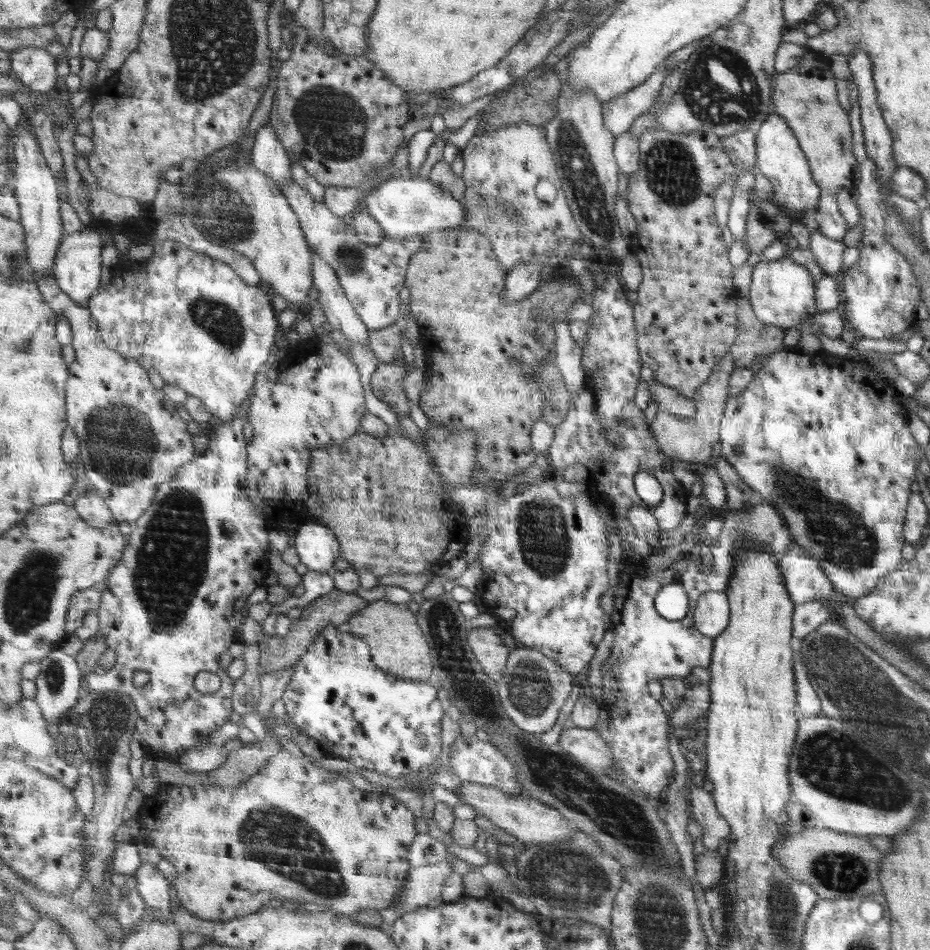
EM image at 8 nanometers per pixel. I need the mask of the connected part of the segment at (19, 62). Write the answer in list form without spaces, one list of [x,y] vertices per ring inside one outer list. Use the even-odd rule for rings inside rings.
[[[21,46],[13,50],[13,76],[33,92],[55,96],[57,90],[57,56],[39,46]]]

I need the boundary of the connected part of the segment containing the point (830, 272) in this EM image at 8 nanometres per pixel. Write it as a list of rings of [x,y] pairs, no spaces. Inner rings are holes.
[[[813,232],[809,236],[807,250],[811,252],[813,260],[817,260],[817,266],[825,272],[825,276],[839,278],[837,272],[839,272],[839,258],[841,258],[843,248],[845,248],[843,242],[827,238],[827,236],[819,234],[819,232]]]

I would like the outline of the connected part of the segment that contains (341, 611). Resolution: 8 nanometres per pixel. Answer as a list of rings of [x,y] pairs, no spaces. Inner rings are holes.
[[[333,590],[331,594],[321,596],[319,600],[307,604],[303,608],[301,618],[297,622],[293,622],[291,632],[289,632],[289,636],[285,640],[281,640],[279,636],[273,636],[267,642],[269,646],[263,650],[259,670],[265,670],[267,674],[273,674],[277,670],[283,670],[283,668],[289,668],[289,666],[297,664],[305,654],[309,654],[309,650],[313,650],[313,646],[315,646],[317,638],[321,636],[321,632],[325,632],[329,628],[339,628],[341,624],[349,622],[355,614],[361,614],[369,606],[371,606],[371,602],[367,602],[365,598],[357,596],[357,592],[339,592],[339,590]]]

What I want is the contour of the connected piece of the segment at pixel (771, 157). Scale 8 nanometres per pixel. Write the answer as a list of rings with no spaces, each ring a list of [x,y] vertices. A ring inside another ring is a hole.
[[[775,112],[769,118],[765,118],[765,122],[761,122],[755,134],[755,158],[757,158],[755,170],[765,178],[769,178],[773,186],[773,196],[771,196],[773,206],[779,206],[779,208],[783,206],[785,212],[797,218],[797,214],[803,214],[805,210],[811,210],[817,204],[819,186],[811,180],[805,154],[801,152],[785,118],[777,116]]]

